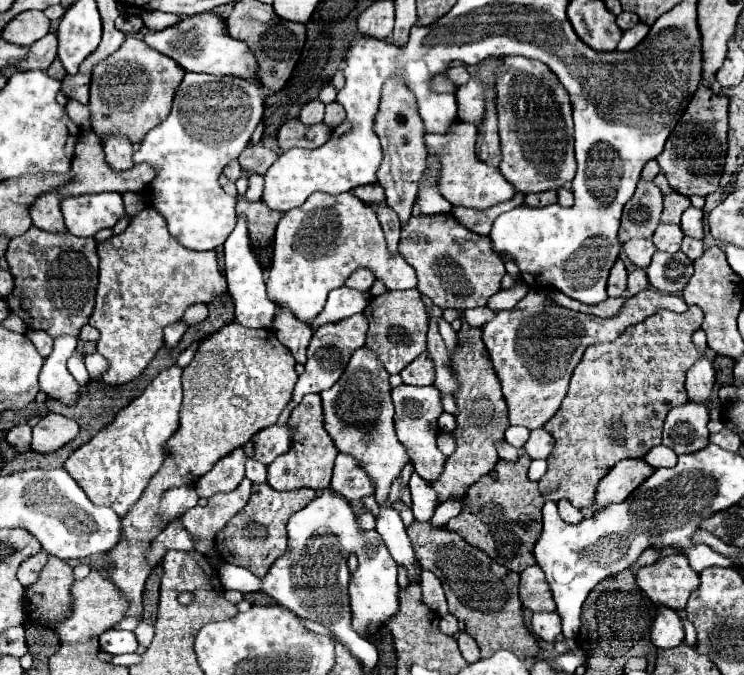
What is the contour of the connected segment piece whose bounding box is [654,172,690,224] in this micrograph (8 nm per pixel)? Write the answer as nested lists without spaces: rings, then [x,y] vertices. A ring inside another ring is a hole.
[[[660,172],[656,178],[654,178],[654,184],[662,190],[664,194],[664,212],[662,212],[662,222],[668,222],[668,224],[680,224],[680,216],[682,212],[690,206],[690,198],[688,196],[682,196],[680,192],[672,190],[666,176]]]

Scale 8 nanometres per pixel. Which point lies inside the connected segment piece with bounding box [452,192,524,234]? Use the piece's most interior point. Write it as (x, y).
(476, 220)

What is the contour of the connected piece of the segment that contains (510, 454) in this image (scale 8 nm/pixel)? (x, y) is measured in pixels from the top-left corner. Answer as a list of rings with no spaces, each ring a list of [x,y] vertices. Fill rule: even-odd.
[[[500,442],[498,444],[498,456],[506,462],[516,462],[518,460],[518,450],[514,446],[510,446],[508,442]]]

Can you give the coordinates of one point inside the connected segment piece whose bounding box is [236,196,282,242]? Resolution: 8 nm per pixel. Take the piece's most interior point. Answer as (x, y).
(262, 222)

